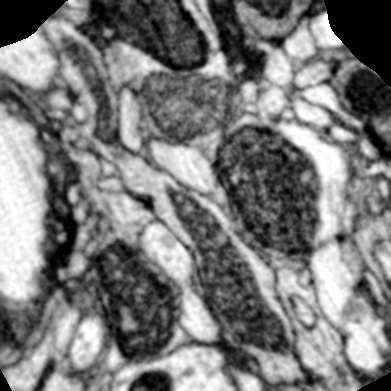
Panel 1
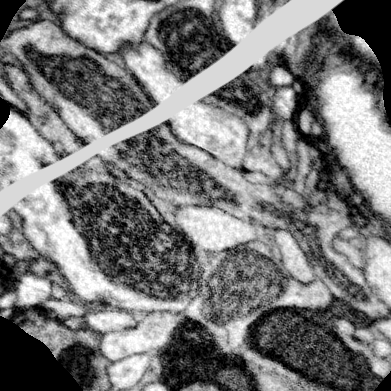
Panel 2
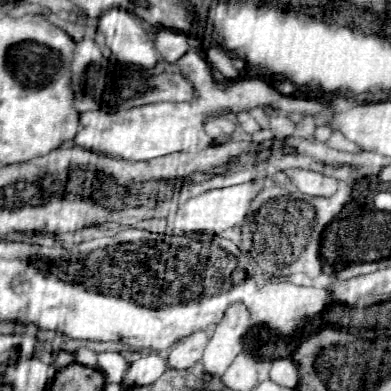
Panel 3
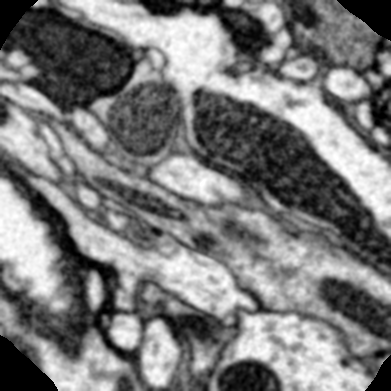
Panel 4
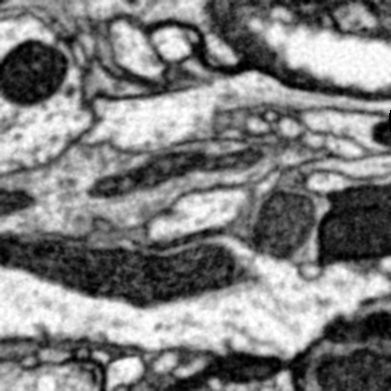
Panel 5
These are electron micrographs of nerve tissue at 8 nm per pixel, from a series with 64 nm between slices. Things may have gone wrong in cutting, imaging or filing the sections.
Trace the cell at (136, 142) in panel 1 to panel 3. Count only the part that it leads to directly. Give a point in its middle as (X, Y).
(313, 183)

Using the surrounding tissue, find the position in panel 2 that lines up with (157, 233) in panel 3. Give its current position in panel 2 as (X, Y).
(148, 209)

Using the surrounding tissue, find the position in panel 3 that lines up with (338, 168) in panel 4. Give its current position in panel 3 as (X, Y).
(99, 302)

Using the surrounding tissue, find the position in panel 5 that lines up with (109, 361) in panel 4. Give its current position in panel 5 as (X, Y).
(164, 13)

